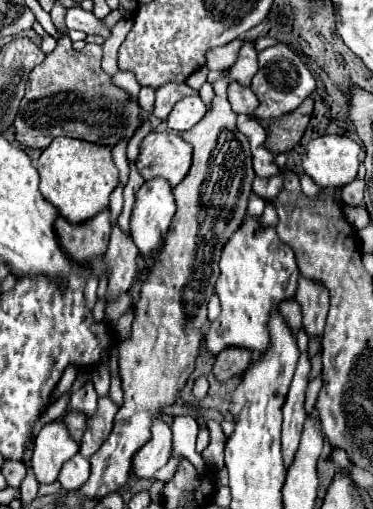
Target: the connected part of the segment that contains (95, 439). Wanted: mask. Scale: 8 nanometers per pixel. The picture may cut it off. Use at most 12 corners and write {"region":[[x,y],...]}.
{"region":[[108,395],[88,417],[78,451],[90,459],[108,439],[118,405]]}

